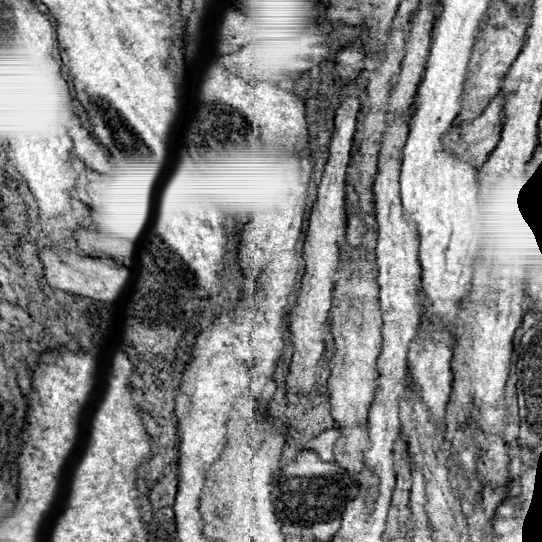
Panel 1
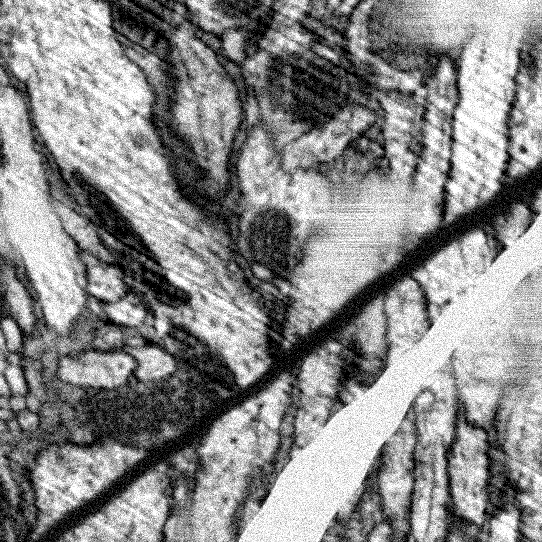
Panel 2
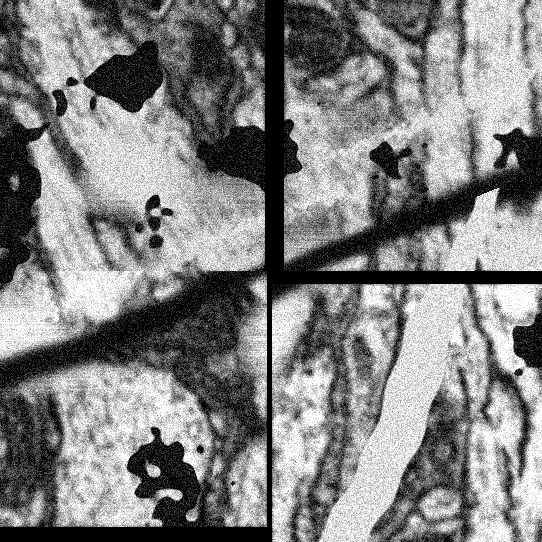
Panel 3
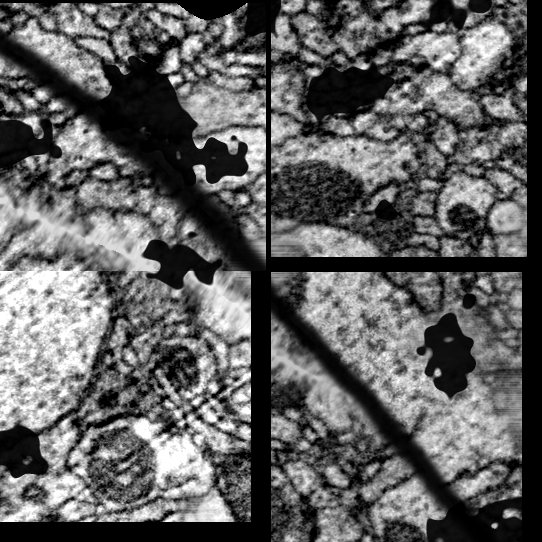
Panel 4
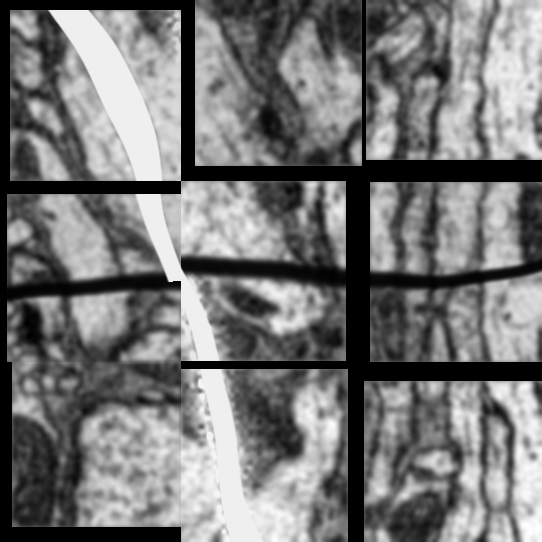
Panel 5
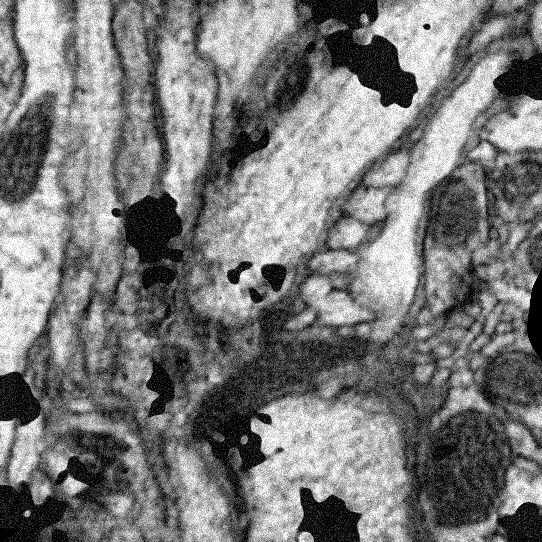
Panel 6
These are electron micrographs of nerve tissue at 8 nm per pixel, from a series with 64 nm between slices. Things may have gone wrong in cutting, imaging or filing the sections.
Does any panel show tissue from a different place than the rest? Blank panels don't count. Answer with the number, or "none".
4

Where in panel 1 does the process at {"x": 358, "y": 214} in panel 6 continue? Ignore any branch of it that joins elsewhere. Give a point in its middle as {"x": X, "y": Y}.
{"x": 97, "y": 190}

